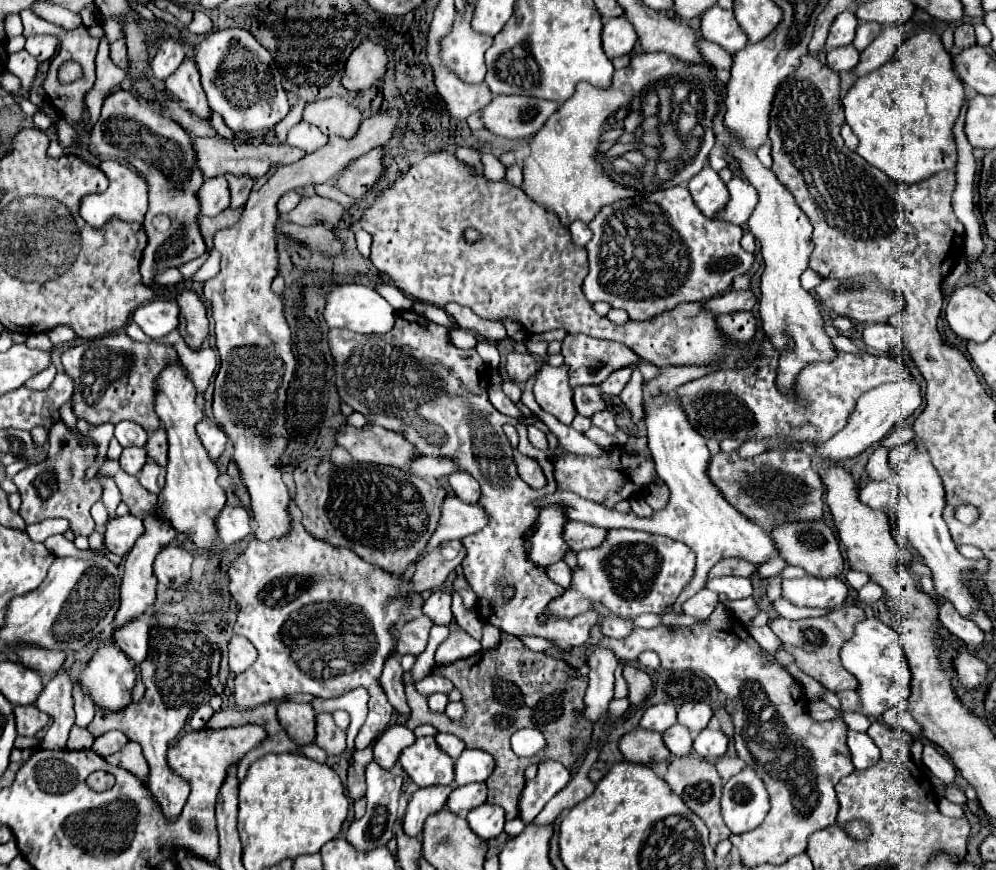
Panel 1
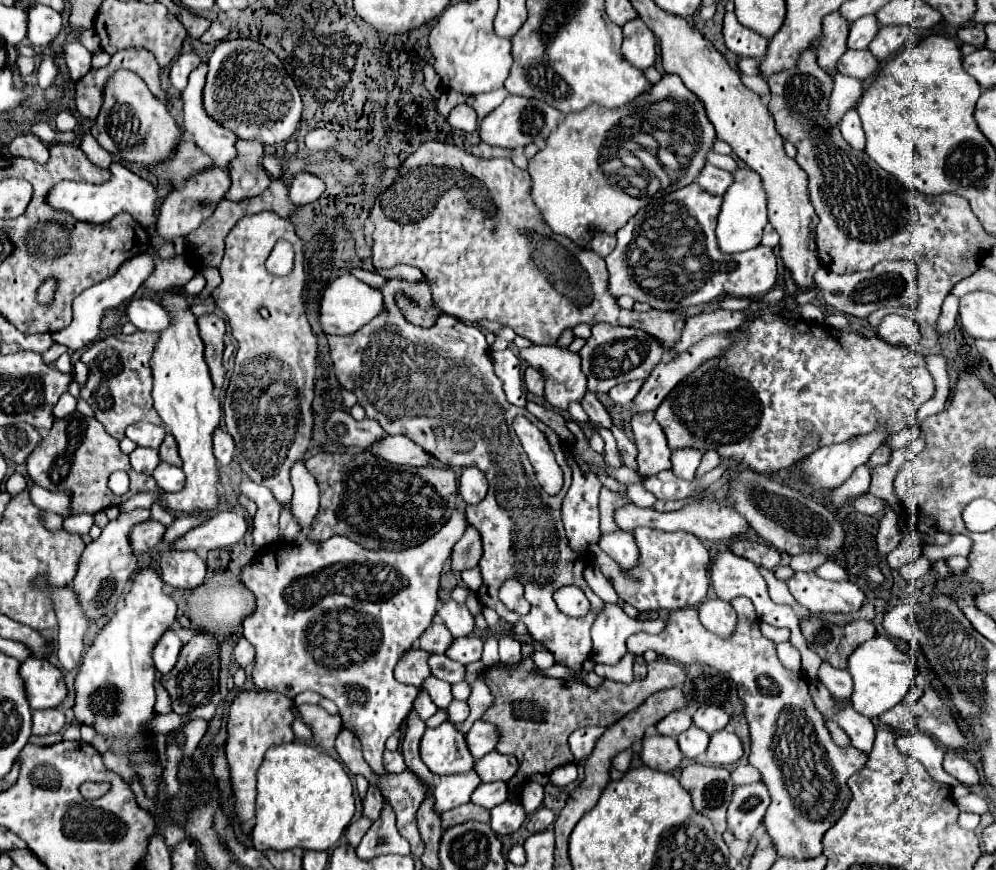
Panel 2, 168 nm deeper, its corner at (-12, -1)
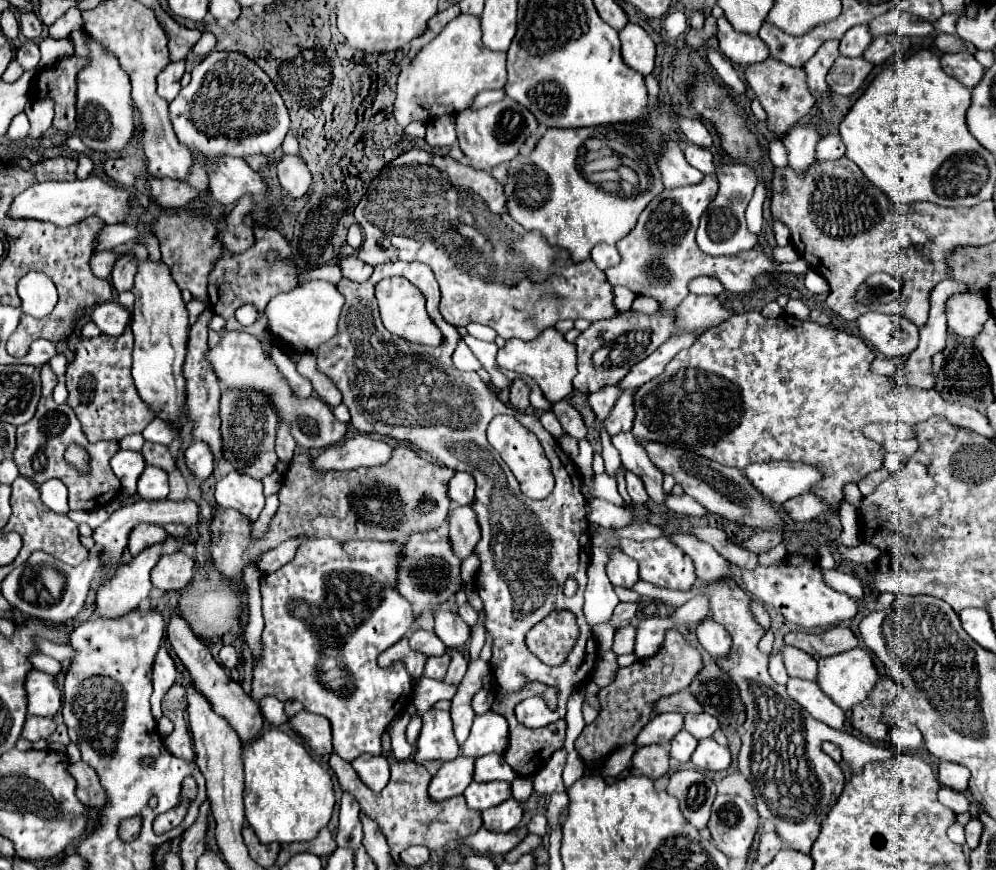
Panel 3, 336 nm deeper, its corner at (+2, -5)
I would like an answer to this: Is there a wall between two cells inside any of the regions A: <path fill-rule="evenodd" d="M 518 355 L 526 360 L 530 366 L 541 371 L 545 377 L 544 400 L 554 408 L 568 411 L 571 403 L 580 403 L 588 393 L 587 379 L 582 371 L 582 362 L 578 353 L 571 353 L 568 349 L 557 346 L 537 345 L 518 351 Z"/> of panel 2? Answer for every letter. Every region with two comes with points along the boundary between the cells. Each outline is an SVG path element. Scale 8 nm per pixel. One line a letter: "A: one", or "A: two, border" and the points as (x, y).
A: one

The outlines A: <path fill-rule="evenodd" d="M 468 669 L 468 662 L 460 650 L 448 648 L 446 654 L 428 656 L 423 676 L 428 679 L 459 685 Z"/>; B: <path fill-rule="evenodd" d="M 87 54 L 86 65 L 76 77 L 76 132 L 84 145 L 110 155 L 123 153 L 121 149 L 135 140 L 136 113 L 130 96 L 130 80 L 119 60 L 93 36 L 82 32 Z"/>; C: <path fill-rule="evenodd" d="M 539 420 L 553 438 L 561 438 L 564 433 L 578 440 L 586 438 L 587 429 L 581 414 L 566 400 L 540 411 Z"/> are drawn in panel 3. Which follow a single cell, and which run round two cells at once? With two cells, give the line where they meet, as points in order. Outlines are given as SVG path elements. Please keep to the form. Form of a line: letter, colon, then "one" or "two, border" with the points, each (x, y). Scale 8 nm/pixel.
A: two, border (446, 654), (450, 657), (450, 660), (442, 680)
B: one
C: two, border (551, 407), (552, 413), (564, 432)

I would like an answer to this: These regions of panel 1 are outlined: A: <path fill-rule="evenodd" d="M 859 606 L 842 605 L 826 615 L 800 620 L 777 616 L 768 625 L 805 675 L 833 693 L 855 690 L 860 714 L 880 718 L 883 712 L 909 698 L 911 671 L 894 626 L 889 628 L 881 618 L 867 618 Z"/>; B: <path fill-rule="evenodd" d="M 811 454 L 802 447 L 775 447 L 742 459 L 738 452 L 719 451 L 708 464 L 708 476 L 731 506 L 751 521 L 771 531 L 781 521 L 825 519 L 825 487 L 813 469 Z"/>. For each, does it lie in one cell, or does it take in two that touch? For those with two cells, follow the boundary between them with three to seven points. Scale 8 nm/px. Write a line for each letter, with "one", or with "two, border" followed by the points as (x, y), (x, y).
A: two, border (866, 619), (854, 626), (852, 635), (839, 651), (844, 669), (856, 680), (856, 689)
B: one

